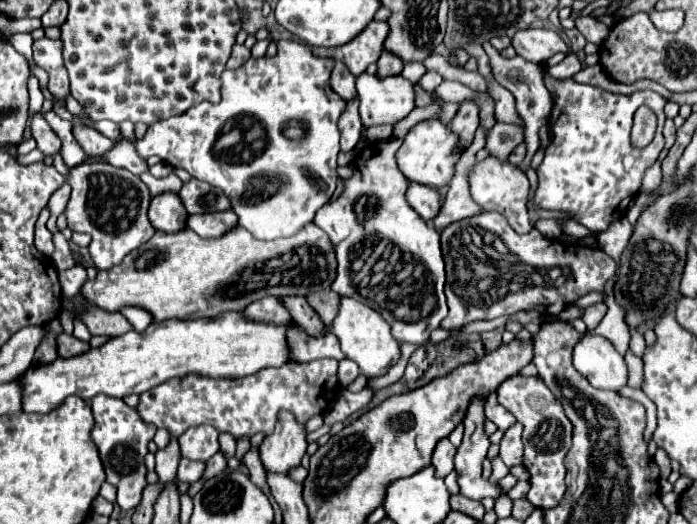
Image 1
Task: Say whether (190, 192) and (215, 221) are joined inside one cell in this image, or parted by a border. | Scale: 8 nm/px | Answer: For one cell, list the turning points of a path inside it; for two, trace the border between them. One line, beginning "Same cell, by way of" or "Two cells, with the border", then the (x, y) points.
Two cells, with the border (189, 215), (207, 214), (210, 212), (219, 212), (231, 209)

